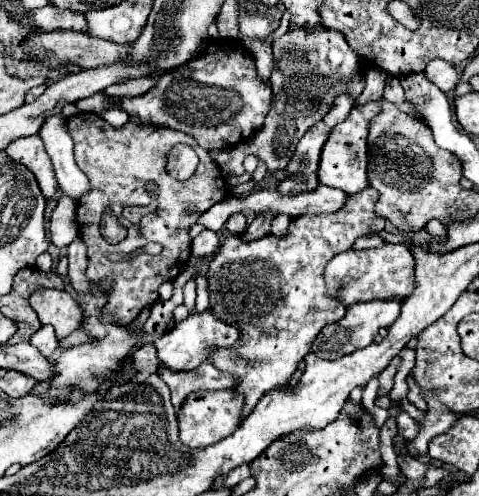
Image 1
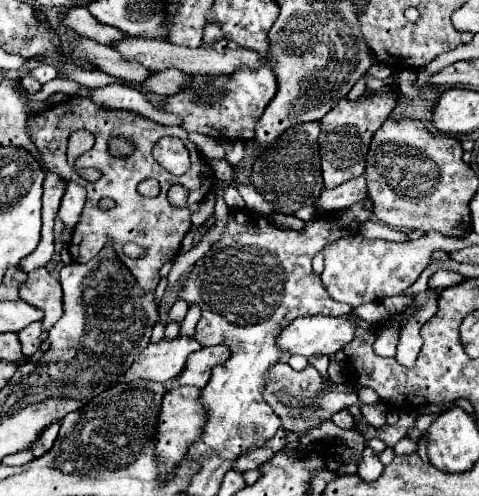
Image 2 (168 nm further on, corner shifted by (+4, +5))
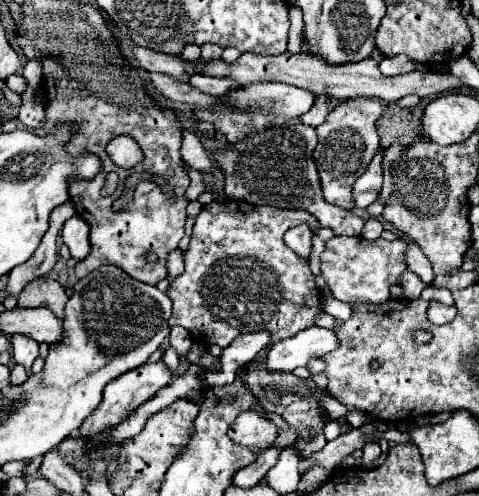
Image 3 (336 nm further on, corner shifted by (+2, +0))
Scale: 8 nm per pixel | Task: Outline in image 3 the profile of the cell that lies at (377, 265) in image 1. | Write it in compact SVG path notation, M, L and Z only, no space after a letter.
M332 237L326 243L324 253L320 255L320 269L330 285L334 299L344 301L348 305L354 303L386 303L390 299L390 287L398 285L402 273L408 269L406 265L406 241L366 241L362 237Z

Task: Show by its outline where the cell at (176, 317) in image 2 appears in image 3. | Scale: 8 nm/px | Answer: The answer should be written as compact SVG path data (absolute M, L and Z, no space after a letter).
M172 327L170 329L170 345L178 351L178 355L182 357L190 347L192 347L192 339L188 335L188 331L184 331L184 327Z

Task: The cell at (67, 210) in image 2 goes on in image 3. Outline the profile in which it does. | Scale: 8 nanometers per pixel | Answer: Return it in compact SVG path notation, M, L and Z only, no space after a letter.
M74 215L72 219L68 219L62 227L62 239L64 243L70 247L70 253L74 259L84 259L90 251L90 243L88 243L88 223L84 219L80 219L78 215Z

